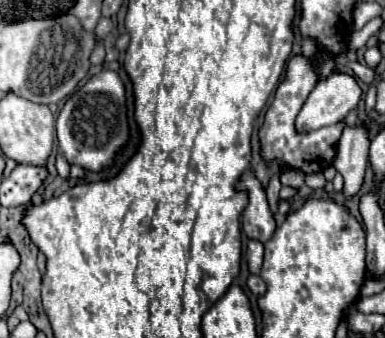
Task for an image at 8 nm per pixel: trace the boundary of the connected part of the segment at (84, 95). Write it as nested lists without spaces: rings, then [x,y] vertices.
[[[100,71],[88,79],[84,87],[80,87],[62,107],[58,119],[56,119],[56,131],[58,131],[58,149],[66,157],[66,161],[72,165],[80,165],[88,171],[102,171],[104,167],[112,165],[114,155],[120,147],[128,143],[128,119],[126,119],[126,105],[124,105],[124,83],[118,77],[116,71]]]

